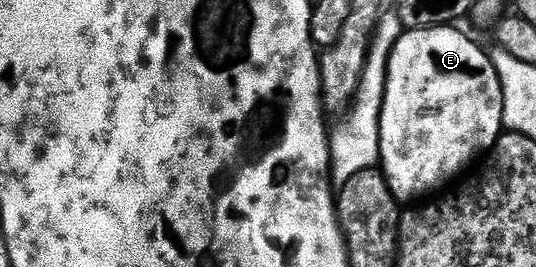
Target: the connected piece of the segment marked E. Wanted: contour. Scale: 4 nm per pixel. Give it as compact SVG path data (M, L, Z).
M441 26L405 31L388 60L388 81L384 87L380 119L380 164L394 198L404 206L439 193L439 188L450 183L475 156L491 153L505 131L504 91L491 55L487 51L484 53L458 29L456 26Z

